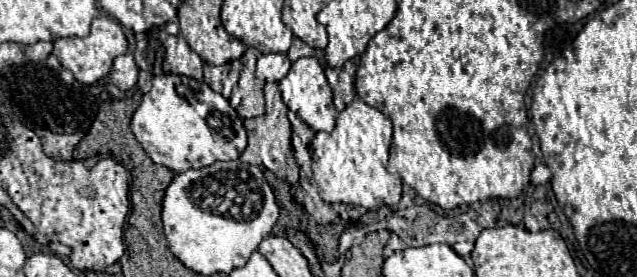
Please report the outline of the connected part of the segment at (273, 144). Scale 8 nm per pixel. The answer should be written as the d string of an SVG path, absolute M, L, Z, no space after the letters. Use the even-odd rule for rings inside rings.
M267 82L263 91L265 100L267 100L267 110L259 118L245 120L248 144L241 155L240 161L249 165L262 165L267 170L271 170L277 178L287 180L291 186L297 186L299 184L299 166L295 162L293 146L291 146L291 122L287 117L289 109L283 104L281 92L279 92L275 82Z

